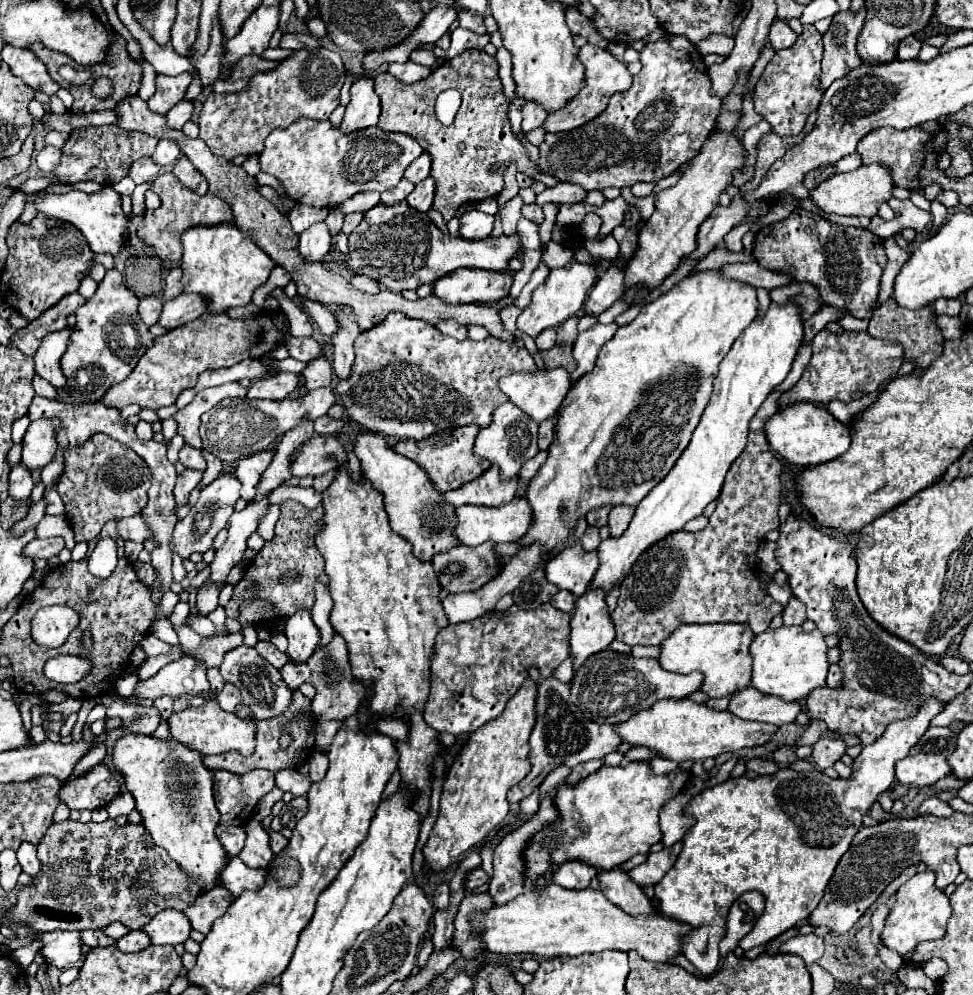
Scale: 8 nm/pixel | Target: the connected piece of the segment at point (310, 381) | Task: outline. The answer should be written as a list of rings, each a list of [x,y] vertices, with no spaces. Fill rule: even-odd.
[[[327,354],[311,360],[307,364],[307,368],[303,370],[303,384],[309,388],[309,390],[315,390],[315,388],[327,388],[327,386],[333,386],[333,370],[331,370],[331,358]]]

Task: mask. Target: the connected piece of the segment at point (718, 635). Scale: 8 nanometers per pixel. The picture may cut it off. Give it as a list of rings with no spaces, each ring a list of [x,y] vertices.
[[[685,624],[659,646],[659,662],[665,670],[689,674],[701,672],[703,684],[701,692],[709,698],[723,698],[735,690],[747,688],[751,682],[751,658],[749,644],[753,642],[753,632],[747,624]]]

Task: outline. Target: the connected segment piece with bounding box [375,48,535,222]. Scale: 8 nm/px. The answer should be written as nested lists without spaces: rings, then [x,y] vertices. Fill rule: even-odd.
[[[463,50],[461,54],[457,54],[451,60],[445,60],[441,68],[433,70],[425,80],[413,82],[413,84],[405,84],[401,80],[397,80],[395,76],[391,76],[389,72],[379,74],[375,78],[375,92],[381,98],[381,116],[379,116],[379,128],[387,130],[387,132],[403,132],[413,136],[421,148],[431,154],[433,160],[433,168],[431,168],[431,176],[435,180],[435,202],[433,208],[437,212],[443,214],[445,222],[449,222],[455,214],[455,210],[467,202],[479,202],[491,196],[497,196],[503,188],[503,172],[505,168],[499,168],[497,172],[489,172],[493,162],[501,162],[501,164],[525,164],[525,174],[533,176],[535,166],[529,158],[527,148],[521,144],[521,140],[513,134],[509,118],[507,118],[507,108],[509,108],[509,100],[503,94],[503,86],[497,74],[497,60],[495,56],[489,56],[485,50]],[[447,88],[457,88],[463,96],[463,104],[453,120],[451,126],[443,126],[437,118],[435,118],[435,98],[439,96],[439,92],[447,90]]]

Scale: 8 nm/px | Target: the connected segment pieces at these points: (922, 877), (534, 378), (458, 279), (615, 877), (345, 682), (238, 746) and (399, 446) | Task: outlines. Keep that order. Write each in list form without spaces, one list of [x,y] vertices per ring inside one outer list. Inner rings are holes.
[[[931,870],[925,872],[917,872],[911,880],[907,880],[899,892],[897,892],[897,902],[893,904],[887,920],[885,920],[885,928],[881,934],[881,942],[899,952],[901,956],[911,952],[919,942],[925,940],[937,940],[945,936],[945,926],[951,914],[951,906],[949,906],[949,898],[945,896],[943,890],[939,890],[935,886],[935,874]]]
[[[565,368],[511,374],[499,380],[499,388],[509,396],[509,400],[537,424],[557,414],[569,386],[571,378]]]
[[[455,270],[433,284],[433,296],[443,302],[495,302],[507,296],[511,274],[489,270]]]
[[[619,868],[601,872],[599,884],[605,898],[615,906],[619,906],[621,910],[625,910],[629,916],[657,912],[655,904],[643,894],[643,890]]]
[[[333,634],[333,640],[329,646],[317,646],[315,654],[309,656],[307,660],[311,668],[311,684],[315,688],[315,698],[313,698],[313,714],[321,720],[343,720],[351,714],[357,712],[361,700],[365,698],[365,686],[359,682],[353,682],[353,674],[349,670],[349,652],[345,646],[345,640],[339,634]]]
[[[207,700],[199,708],[185,708],[181,712],[171,714],[169,718],[171,736],[177,742],[183,742],[201,754],[223,754],[229,750],[239,750],[243,756],[253,754],[253,740],[255,740],[255,720],[253,718],[237,718],[237,714],[229,714],[217,706],[217,702]]]
[[[463,426],[463,428],[455,428],[455,430],[437,432],[423,440],[399,440],[393,446],[393,450],[407,456],[413,462],[417,462],[427,472],[433,488],[439,490],[441,494],[445,494],[449,490],[455,490],[463,484],[471,482],[473,478],[477,478],[481,472],[485,472],[489,468],[489,462],[483,462],[481,458],[473,456],[473,442],[475,442],[477,432],[479,432],[477,426]]]

